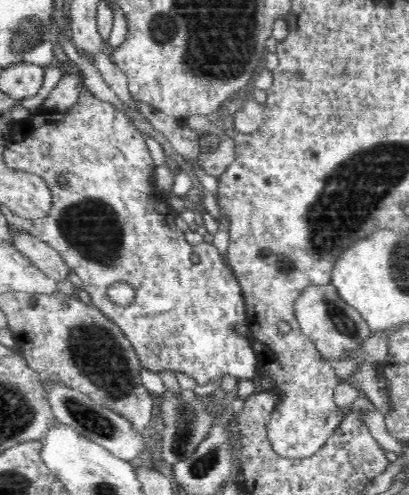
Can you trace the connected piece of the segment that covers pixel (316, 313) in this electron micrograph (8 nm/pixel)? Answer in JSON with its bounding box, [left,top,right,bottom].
[294,282,373,361]

